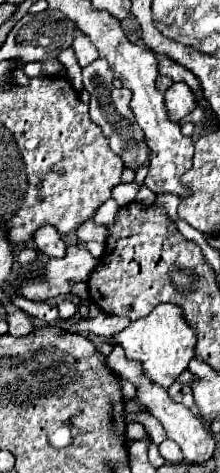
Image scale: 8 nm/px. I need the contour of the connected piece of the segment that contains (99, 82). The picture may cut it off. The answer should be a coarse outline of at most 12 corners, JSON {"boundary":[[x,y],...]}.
{"boundary":[[84,67],[90,119],[124,167],[150,165],[130,91],[112,87],[112,71]]}

